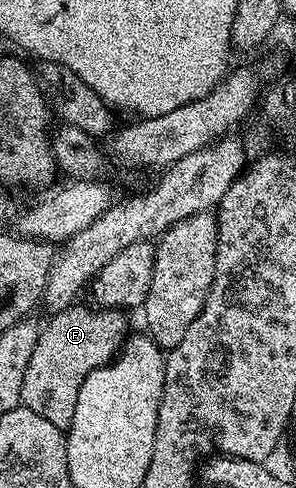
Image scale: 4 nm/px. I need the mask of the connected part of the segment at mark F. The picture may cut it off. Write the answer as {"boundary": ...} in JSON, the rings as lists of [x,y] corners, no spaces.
{"boundary":[[[74,306],[52,313],[45,328],[43,324],[38,331],[31,362],[27,362],[27,374],[23,374],[21,404],[62,430],[71,426],[79,386],[83,386],[87,374],[114,359],[127,339],[124,311],[89,308]]]}

